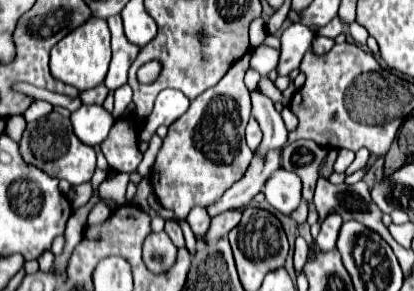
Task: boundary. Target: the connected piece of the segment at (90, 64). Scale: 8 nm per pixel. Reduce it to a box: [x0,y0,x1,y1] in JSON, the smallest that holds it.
[51,17,111,91]

